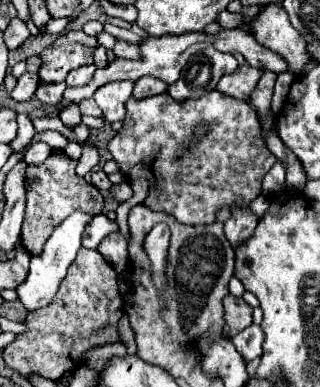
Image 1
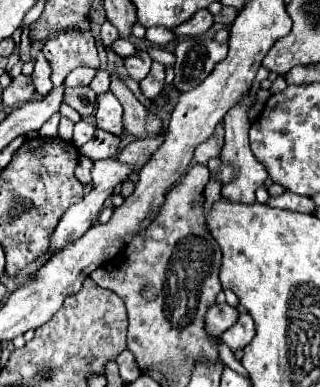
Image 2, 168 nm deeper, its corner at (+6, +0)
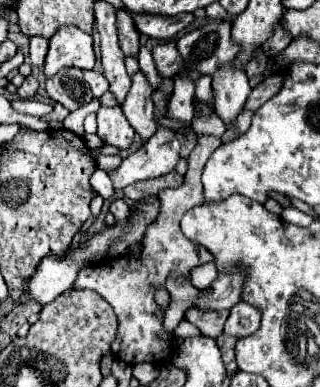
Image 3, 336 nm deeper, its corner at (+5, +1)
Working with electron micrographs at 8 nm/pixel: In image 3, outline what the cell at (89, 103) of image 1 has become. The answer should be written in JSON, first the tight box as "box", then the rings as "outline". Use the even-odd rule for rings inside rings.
{"box":[47,68,93,112],"outline":[[[67,68],[63,72],[57,72],[53,78],[49,78],[47,94],[51,96],[53,102],[63,104],[71,112],[93,100],[91,90],[87,88],[87,82],[83,80],[83,72],[75,68]]]}

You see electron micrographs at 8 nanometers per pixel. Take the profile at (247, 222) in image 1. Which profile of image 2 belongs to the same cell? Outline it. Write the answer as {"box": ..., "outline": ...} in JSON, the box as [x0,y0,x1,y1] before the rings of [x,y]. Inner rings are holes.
{"box":[220,89,270,203],"outline":[[[258,89],[254,99],[250,97],[250,91],[246,93],[246,97],[240,97],[236,101],[236,105],[224,115],[224,147],[222,147],[222,155],[220,159],[226,161],[226,163],[232,163],[238,171],[236,179],[232,183],[228,183],[226,187],[222,187],[222,195],[230,201],[236,201],[236,203],[254,203],[254,193],[258,187],[264,185],[264,181],[268,179],[268,173],[266,169],[262,169],[262,165],[258,165],[258,161],[254,159],[252,151],[250,151],[250,141],[248,141],[248,129],[250,129],[250,121],[248,121],[248,109],[254,105],[254,103],[266,103],[270,97],[270,91],[264,91],[264,89]]]}

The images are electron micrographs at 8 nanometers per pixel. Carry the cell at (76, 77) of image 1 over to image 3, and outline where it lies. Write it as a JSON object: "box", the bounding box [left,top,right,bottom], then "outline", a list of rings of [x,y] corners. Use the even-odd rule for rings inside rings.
{"box":[83,70,109,98],"outline":[[[83,70],[83,78],[85,78],[85,82],[91,86],[93,98],[101,98],[101,94],[109,90],[109,84],[107,84],[107,80],[105,80],[105,76],[103,76],[101,72]]]}

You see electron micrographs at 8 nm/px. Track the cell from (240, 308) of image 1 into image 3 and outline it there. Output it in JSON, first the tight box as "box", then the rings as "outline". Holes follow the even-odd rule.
{"box":[185,308,229,338],"outline":[[[189,308],[185,314],[185,318],[209,338],[217,338],[223,334],[223,324],[227,316],[229,310],[199,310],[199,308]]]}

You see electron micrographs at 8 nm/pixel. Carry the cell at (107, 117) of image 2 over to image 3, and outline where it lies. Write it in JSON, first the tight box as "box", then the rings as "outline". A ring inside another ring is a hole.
{"box":[97,106,135,148],"outline":[[[101,106],[97,112],[97,136],[105,142],[105,144],[113,144],[117,148],[127,148],[133,140],[135,130],[131,128],[129,120],[125,118],[121,106]]]}

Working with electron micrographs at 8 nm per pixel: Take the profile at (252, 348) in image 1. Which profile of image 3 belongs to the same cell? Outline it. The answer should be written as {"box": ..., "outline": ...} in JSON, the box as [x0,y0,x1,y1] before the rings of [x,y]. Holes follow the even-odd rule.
{"box":[225,302,261,338],"outline":[[[239,302],[235,304],[235,308],[231,308],[231,314],[225,322],[225,334],[233,338],[251,336],[259,328],[259,322],[261,322],[261,312],[247,302]]]}

